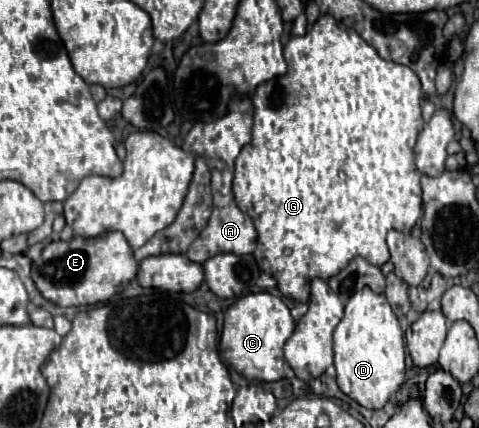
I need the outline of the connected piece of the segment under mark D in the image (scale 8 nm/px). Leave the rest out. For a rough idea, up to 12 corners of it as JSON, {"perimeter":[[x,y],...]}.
{"perimeter":[[386,296],[348,300],[334,330],[340,390],[384,408],[406,380]]}

